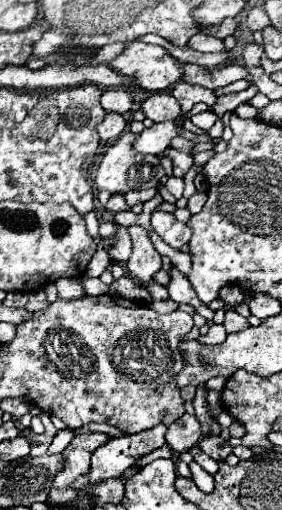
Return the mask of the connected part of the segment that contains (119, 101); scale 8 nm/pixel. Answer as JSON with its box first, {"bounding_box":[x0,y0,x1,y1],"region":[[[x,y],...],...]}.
{"bounding_box":[102,88,132,114],"region":[[[110,88],[102,94],[102,108],[106,112],[116,112],[116,114],[126,114],[132,109],[132,99],[126,90],[122,88]]]}

